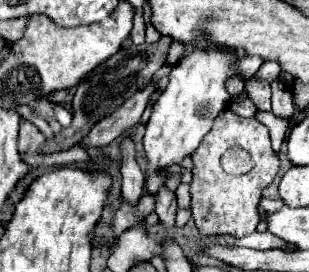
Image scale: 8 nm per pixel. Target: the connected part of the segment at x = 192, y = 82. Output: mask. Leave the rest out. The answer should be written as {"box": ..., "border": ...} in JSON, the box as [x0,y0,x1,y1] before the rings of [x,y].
{"box":[142,48,264,194],"border":[[[184,48],[184,56],[170,72],[170,82],[166,90],[154,104],[152,116],[146,124],[146,134],[142,138],[148,168],[144,188],[148,194],[158,194],[158,190],[166,184],[166,176],[160,176],[158,172],[174,164],[180,164],[186,156],[190,156],[198,148],[202,138],[210,132],[214,118],[228,106],[230,94],[224,88],[226,78],[236,76],[236,72],[242,78],[252,78],[262,66],[262,62],[264,60],[258,56],[238,60],[234,54],[226,54],[216,48]]]}

